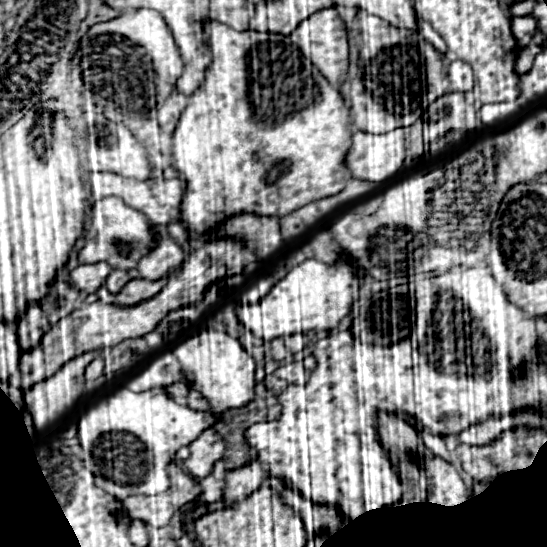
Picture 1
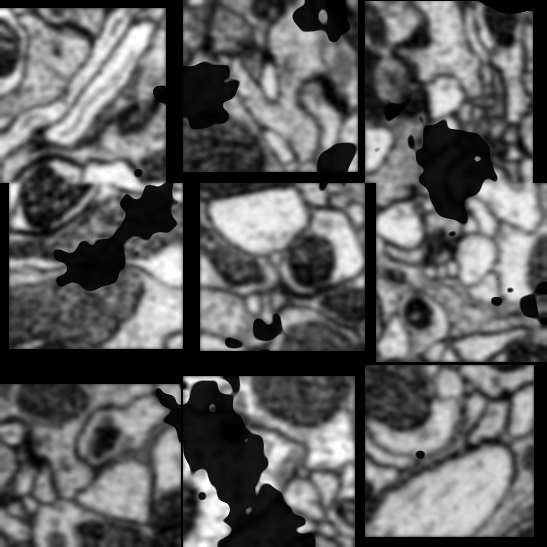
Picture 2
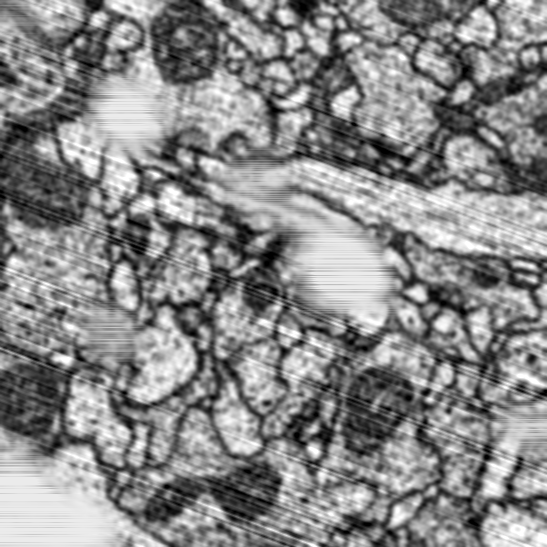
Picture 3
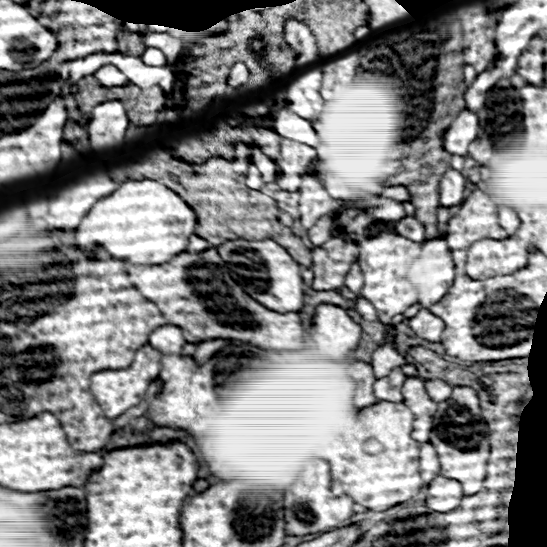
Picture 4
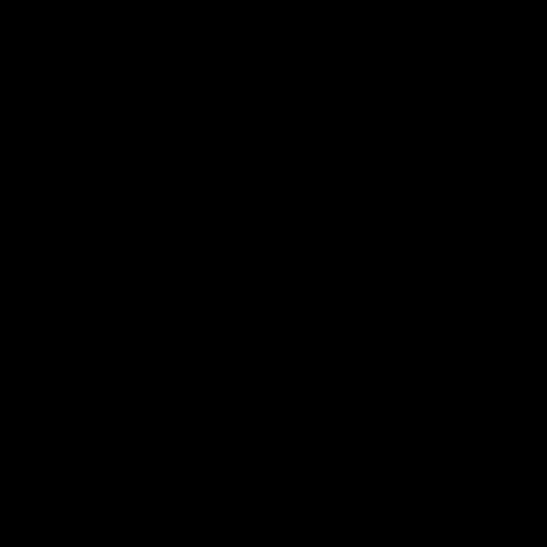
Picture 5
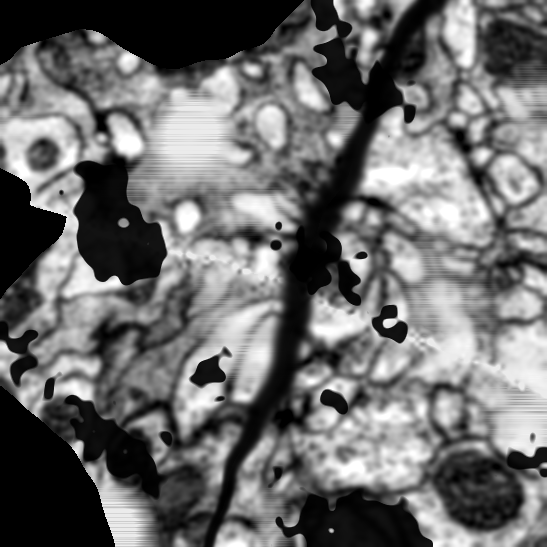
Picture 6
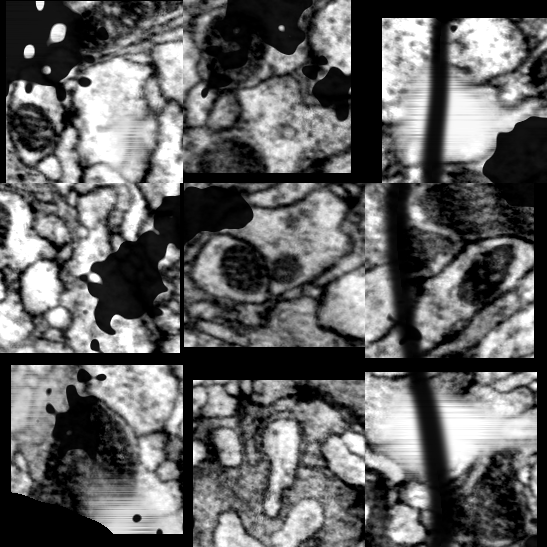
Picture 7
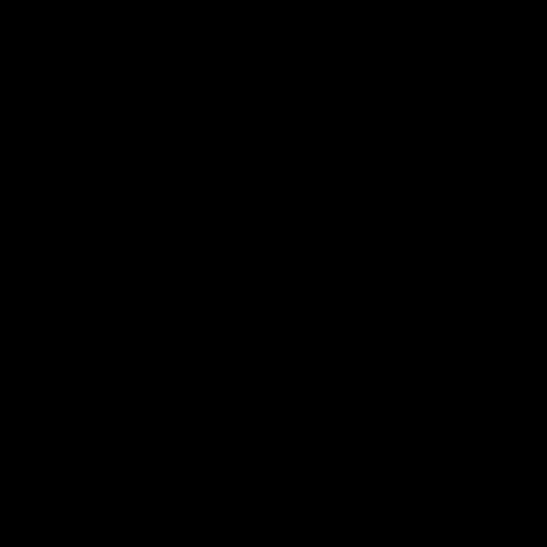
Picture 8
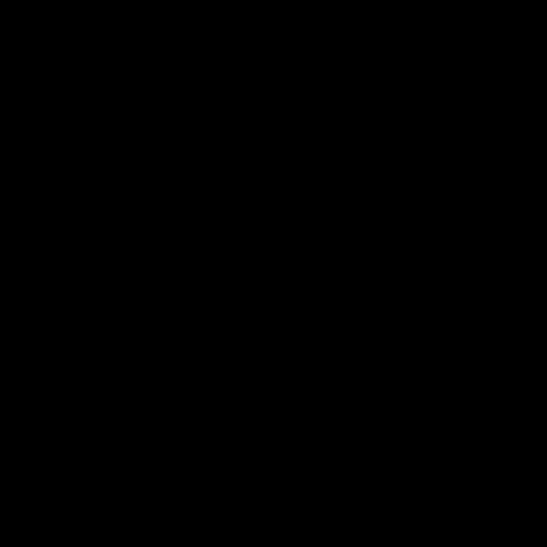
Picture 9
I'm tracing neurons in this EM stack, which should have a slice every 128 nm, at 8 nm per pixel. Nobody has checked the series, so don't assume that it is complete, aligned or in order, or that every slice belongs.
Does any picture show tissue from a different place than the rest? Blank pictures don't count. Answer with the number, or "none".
3

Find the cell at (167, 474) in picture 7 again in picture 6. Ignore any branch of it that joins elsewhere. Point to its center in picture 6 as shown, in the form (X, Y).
(370, 38)

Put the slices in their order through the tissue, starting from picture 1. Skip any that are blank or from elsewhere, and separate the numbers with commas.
1, 2, 4, 7, 6

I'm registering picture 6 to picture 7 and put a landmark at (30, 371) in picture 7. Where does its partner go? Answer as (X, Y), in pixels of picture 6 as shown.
(476, 90)

